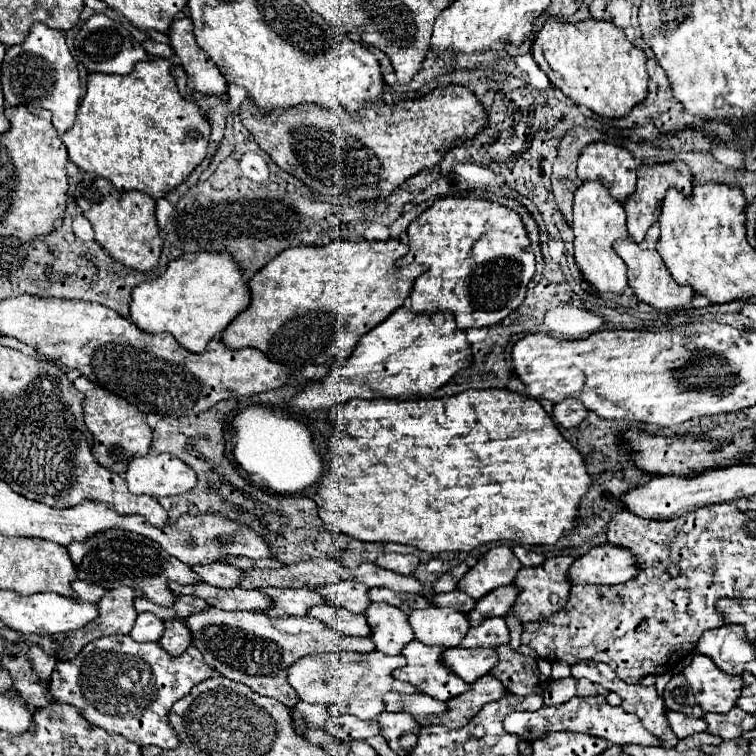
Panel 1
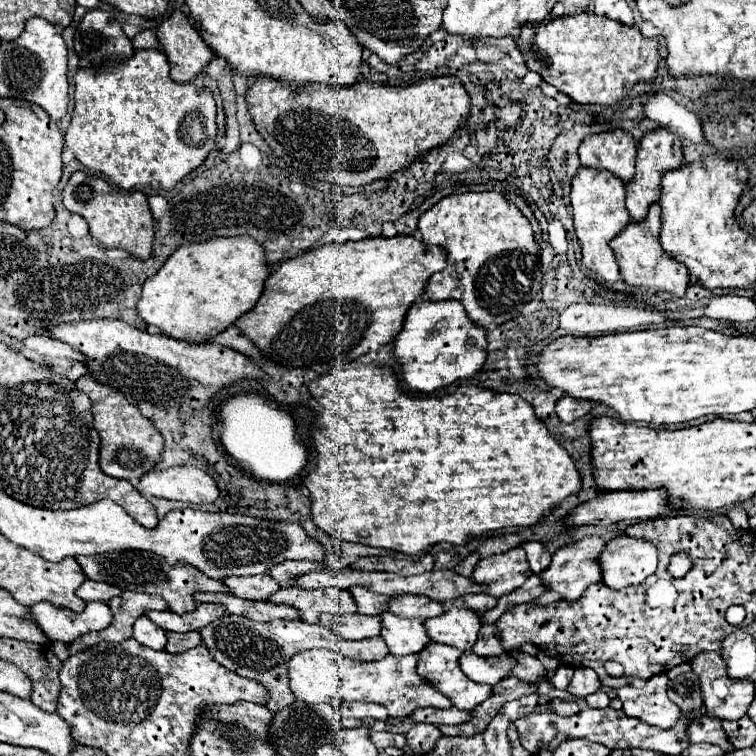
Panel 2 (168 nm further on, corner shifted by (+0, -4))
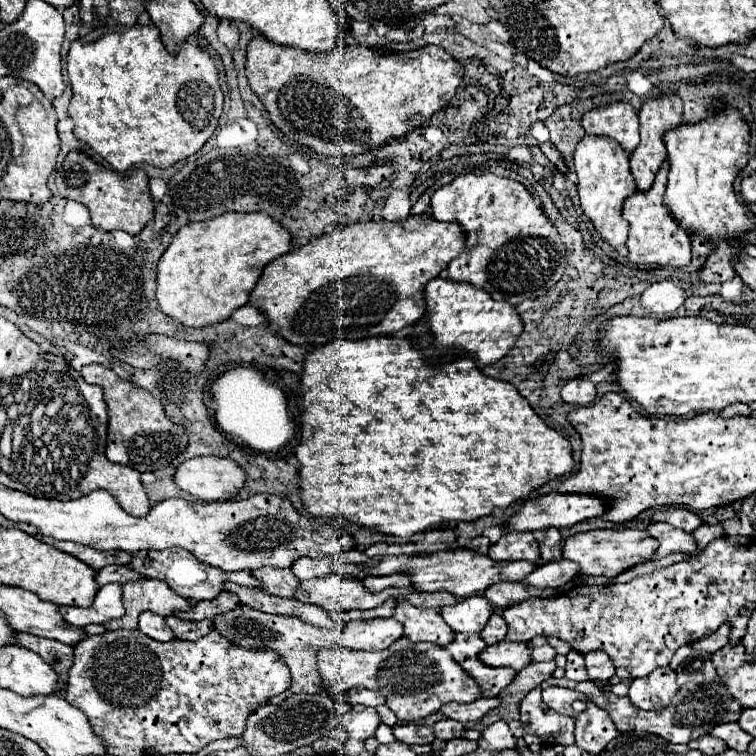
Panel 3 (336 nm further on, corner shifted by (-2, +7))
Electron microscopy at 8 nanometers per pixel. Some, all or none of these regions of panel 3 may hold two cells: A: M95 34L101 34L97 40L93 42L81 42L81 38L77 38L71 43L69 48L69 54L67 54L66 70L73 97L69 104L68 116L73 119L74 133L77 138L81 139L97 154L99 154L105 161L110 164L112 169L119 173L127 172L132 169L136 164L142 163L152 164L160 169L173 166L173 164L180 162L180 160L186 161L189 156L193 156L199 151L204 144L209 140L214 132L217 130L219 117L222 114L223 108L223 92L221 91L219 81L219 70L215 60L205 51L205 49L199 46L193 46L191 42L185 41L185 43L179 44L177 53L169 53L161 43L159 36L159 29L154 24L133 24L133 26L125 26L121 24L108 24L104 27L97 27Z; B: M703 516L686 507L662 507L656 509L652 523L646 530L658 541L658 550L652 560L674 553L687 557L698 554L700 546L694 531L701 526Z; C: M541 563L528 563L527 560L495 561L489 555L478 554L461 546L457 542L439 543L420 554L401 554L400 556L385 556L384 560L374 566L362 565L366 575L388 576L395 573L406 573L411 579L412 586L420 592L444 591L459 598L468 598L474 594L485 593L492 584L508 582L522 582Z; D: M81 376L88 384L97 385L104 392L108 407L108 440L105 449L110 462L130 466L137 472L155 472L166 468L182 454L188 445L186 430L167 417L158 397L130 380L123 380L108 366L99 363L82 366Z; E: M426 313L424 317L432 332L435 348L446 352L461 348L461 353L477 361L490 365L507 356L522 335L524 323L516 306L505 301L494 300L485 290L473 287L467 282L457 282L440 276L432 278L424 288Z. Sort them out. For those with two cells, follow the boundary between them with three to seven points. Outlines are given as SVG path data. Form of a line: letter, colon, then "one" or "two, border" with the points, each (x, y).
A: one
B: two, border (652, 523), (654, 521), (667, 522), (684, 531), (693, 533)
C: one
D: one
E: one

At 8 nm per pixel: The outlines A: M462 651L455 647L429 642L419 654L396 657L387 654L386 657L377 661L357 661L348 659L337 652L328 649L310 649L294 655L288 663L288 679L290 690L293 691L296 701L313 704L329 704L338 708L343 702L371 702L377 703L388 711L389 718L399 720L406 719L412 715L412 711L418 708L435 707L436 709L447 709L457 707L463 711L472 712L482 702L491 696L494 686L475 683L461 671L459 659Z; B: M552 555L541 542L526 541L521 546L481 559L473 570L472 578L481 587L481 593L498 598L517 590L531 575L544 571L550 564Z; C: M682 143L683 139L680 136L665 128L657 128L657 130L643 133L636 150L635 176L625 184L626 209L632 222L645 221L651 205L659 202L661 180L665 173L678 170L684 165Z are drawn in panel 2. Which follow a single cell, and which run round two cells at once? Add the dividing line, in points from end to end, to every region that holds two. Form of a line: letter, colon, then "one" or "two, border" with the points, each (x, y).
A: two, border (416, 654), (415, 671), (428, 684), (435, 687), (452, 705)
B: two, border (520, 546), (524, 551), (529, 569), (533, 574)
C: one

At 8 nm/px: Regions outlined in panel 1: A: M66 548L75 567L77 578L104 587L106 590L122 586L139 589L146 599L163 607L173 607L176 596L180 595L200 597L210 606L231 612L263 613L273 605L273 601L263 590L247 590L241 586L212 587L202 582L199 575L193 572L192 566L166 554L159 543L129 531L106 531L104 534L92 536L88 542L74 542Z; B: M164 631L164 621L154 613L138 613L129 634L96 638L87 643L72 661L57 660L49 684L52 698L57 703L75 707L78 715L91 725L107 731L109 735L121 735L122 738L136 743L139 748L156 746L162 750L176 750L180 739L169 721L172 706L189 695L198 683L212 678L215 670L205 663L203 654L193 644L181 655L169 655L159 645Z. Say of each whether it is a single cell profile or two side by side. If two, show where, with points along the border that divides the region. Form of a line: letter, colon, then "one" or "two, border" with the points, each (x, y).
A: two, border (201, 582), (185, 585), (172, 582), (168, 586), (175, 596)
B: two, border (127, 634), (137, 641), (158, 642)

